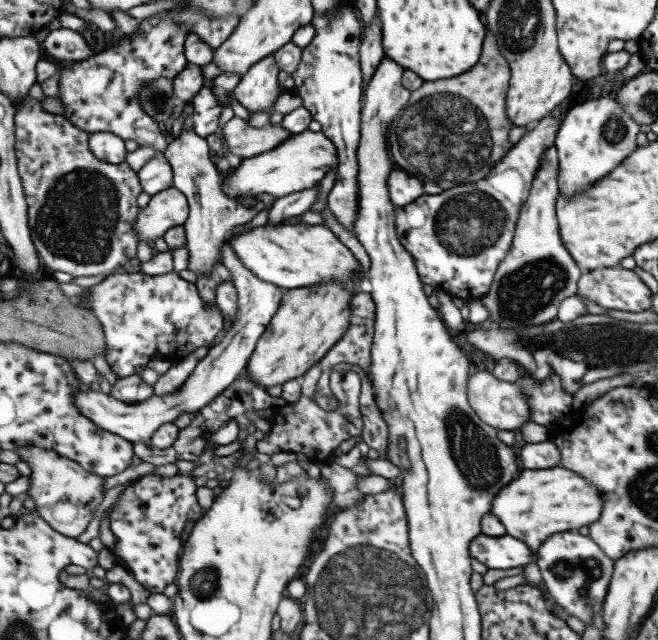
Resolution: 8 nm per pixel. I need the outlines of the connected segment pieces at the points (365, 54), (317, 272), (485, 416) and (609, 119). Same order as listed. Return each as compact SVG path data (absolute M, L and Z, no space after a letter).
M379 15L366 28L362 42L360 42L360 63L362 74L362 88L368 88L368 82L376 71L378 64L385 58L382 46L381 21Z
M265 223L226 239L238 260L254 277L285 290L328 283L330 279L340 281L342 285L352 285L351 276L362 270L352 251L325 224Z
M484 370L476 372L468 377L468 402L476 416L496 428L496 430L520 430L528 418L530 418L530 403L524 393L524 387L520 383L506 382L496 378L492 372Z
M610 95L578 102L568 108L555 139L559 158L559 192L566 198L572 198L574 194L590 190L598 180L620 166L628 154L634 152L637 134L642 130Z

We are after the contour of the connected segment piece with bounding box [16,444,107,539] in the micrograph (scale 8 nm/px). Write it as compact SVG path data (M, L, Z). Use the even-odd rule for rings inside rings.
M22 444L16 453L20 460L27 462L32 469L29 475L32 483L28 491L34 499L36 512L60 535L78 539L95 518L94 513L100 508L106 496L104 482L107 478L91 474L74 460L60 456L54 450L44 450L36 444Z

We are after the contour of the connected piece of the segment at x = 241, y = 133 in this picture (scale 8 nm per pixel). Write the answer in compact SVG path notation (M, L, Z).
M234 116L222 128L222 138L226 146L240 159L272 150L290 136L292 135L285 132L279 124L267 124L262 128L253 128L238 116Z

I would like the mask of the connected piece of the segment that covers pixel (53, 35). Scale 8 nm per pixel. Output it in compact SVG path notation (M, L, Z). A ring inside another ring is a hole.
M68 28L52 30L42 44L42 50L54 61L82 61L91 58L94 52L78 32Z

